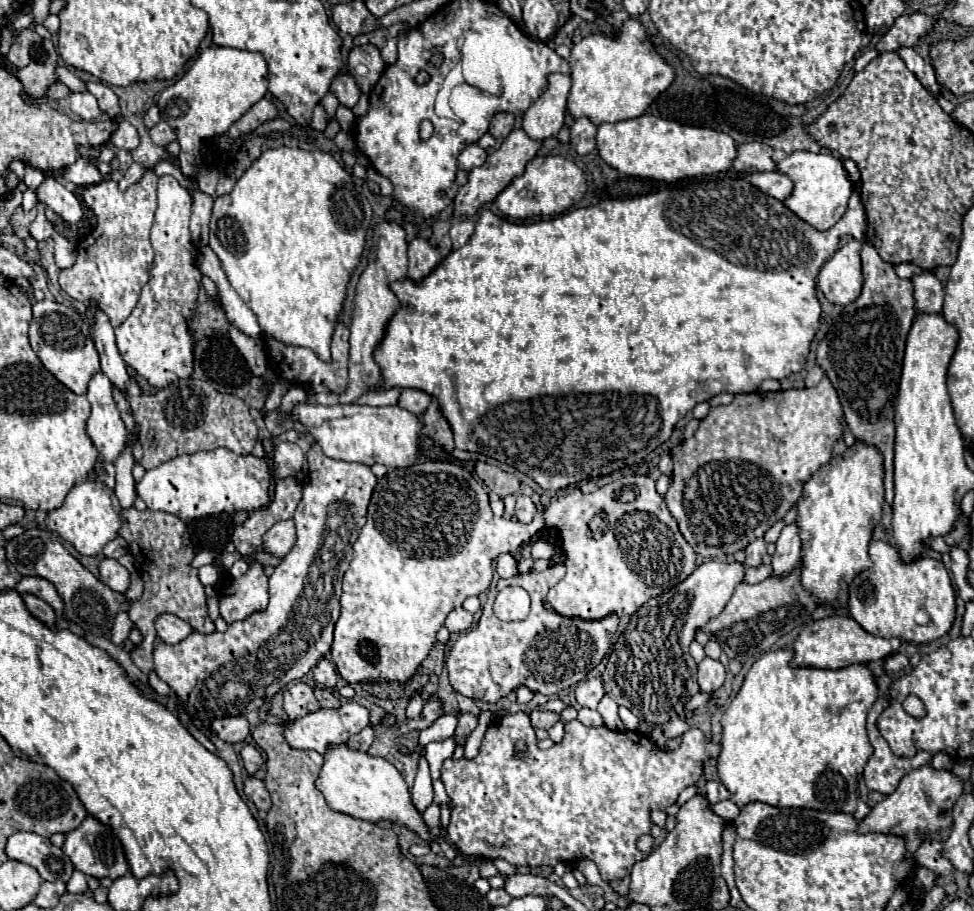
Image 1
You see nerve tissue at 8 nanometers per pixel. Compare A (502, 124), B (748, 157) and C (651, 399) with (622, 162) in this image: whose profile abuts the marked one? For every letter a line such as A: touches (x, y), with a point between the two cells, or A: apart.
A: apart
B: touches (734, 156)
C: touches (710, 174)

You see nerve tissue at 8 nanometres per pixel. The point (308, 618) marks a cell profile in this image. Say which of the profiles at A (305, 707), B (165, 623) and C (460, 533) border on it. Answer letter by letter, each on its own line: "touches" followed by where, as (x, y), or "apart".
A: touches (288, 685)
B: touches (178, 642)
C: touches (348, 567)

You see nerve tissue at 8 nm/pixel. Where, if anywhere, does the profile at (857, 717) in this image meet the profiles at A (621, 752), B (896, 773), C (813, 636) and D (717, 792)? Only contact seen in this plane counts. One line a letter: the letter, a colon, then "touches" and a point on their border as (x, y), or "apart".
A: touches (720, 751)
B: touches (868, 737)
C: touches (818, 666)
D: touches (725, 788)

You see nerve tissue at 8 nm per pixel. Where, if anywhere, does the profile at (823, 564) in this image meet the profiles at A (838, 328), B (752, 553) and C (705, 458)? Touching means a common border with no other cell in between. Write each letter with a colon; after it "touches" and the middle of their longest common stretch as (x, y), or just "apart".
A: touches (883, 462)
B: apart
C: touches (810, 478)

